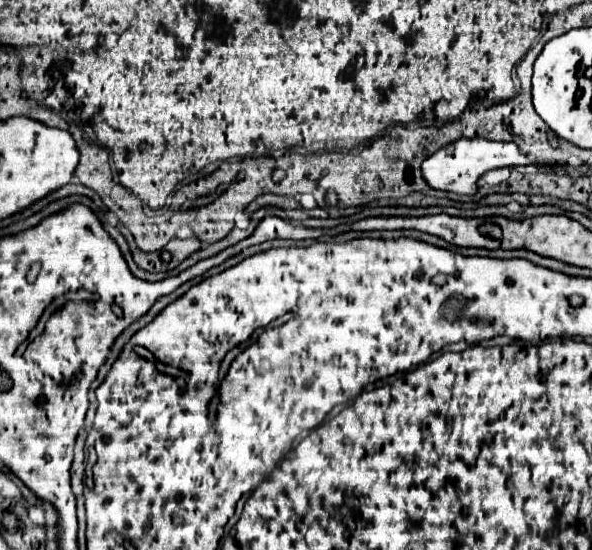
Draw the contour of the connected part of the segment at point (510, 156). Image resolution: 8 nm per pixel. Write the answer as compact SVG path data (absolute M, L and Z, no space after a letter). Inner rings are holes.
M461 138L453 144L443 146L441 150L437 150L433 156L429 156L423 162L423 178L425 182L437 190L439 182L473 182L477 188L477 180L493 170L493 168L513 168L513 166L527 166L531 164L531 160L517 148L517 144L513 142L495 142L495 140L485 140L485 138Z

